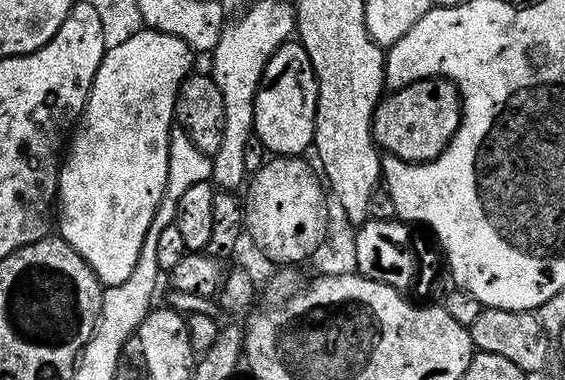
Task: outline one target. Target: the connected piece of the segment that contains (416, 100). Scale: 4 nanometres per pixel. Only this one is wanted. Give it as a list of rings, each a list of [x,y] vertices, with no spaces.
[[[426,78],[392,94],[391,99],[388,97],[378,107],[378,111],[374,116],[374,137],[377,139],[378,145],[384,151],[387,149],[392,154],[389,154],[392,159],[399,159],[405,163],[436,162],[451,143],[456,141],[463,125],[465,107],[458,87],[448,78]]]

